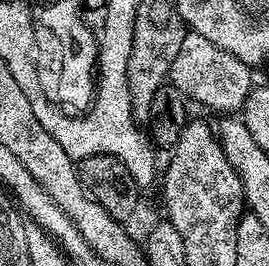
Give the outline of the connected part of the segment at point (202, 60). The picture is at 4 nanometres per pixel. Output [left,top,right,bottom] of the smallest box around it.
[170,31,253,115]

